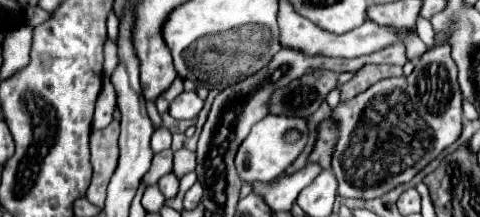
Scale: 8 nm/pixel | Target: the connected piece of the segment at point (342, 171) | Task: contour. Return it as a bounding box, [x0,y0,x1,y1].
[333,44,463,198]

